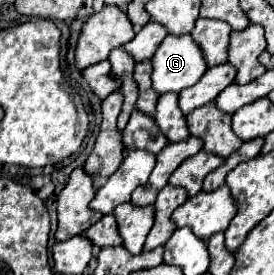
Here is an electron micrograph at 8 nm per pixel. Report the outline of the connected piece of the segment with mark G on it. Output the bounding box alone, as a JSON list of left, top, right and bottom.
[151,34,207,94]

